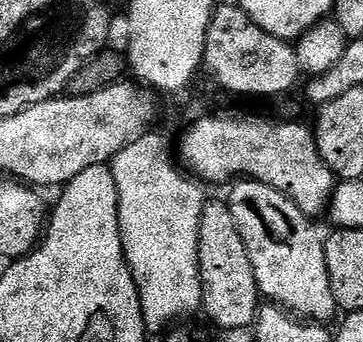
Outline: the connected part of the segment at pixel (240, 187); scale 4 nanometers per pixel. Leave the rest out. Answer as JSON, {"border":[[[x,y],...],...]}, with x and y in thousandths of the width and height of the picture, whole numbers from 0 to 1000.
{"border":[[[661,523],[631,553],[639,556],[623,567],[623,585],[634,629],[645,629],[656,687],[678,711],[678,746],[689,746],[719,871],[769,892],[818,933],[904,944],[931,915],[931,895],[898,792],[893,711],[860,661],[868,655],[788,567],[733,535]]]}

